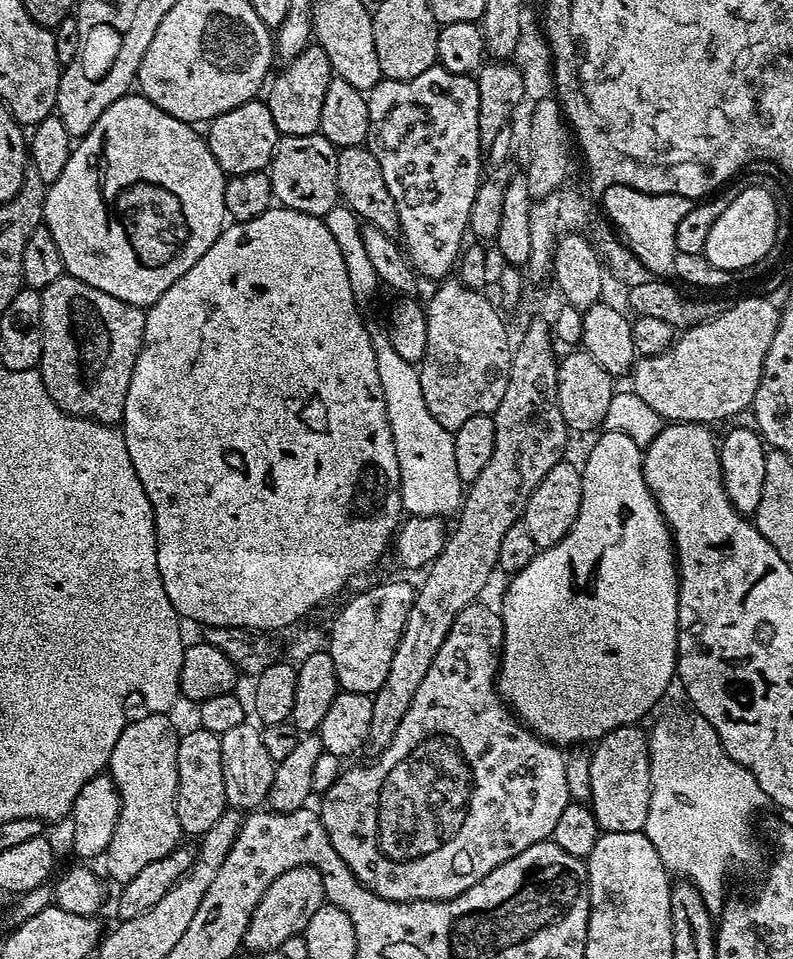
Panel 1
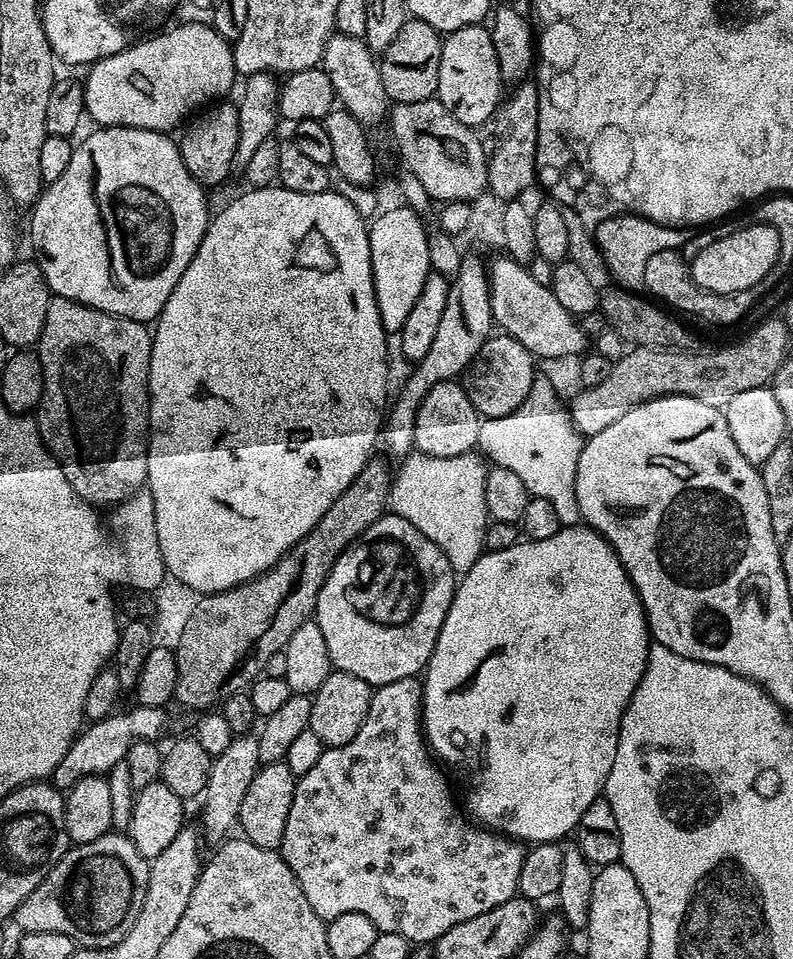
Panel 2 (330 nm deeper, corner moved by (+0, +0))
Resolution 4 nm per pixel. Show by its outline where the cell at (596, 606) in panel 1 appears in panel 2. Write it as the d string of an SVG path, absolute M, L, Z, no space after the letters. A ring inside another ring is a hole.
M561 526L558 534L553 534L550 538L524 538L506 550L485 551L484 555L478 558L478 562L474 562L474 566L470 566L470 570L459 577L456 593L446 614L446 622L442 622L442 630L434 646L434 654L430 654L428 667L422 673L422 723L426 743L437 761L443 762L449 769L457 768L464 775L467 815L477 825L498 832L501 836L511 836L528 846L554 844L571 837L582 814L590 810L595 800L601 799L604 783L610 774L610 766L614 766L614 754L618 754L620 723L626 706L646 670L649 647L648 623L644 617L642 602L618 554L593 528Z

